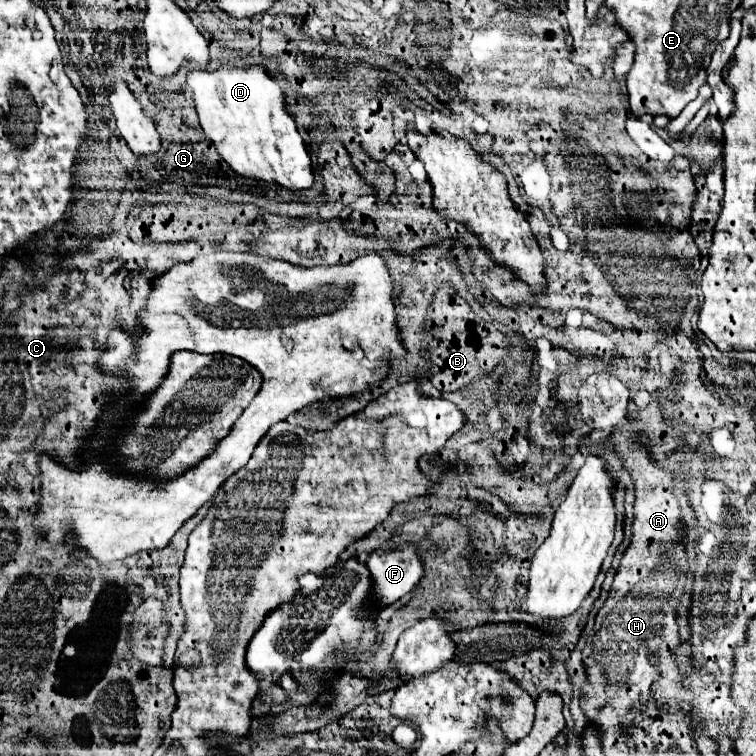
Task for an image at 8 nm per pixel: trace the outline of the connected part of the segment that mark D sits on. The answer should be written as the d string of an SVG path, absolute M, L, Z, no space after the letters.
M224 63L216 71L190 71L188 85L200 127L236 175L280 183L288 189L308 189L314 185L312 161L294 117L286 111L286 95L278 75L270 75L262 65L236 67Z

